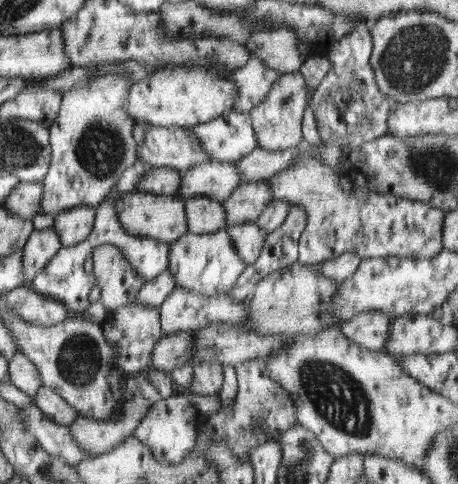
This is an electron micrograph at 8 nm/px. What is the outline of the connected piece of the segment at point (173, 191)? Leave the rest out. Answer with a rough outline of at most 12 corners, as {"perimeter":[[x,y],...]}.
{"perimeter":[[152,167],[141,176],[136,190],[176,196],[181,172]]}

